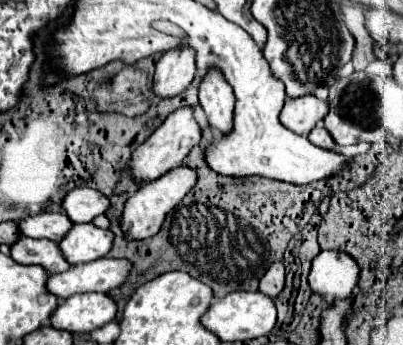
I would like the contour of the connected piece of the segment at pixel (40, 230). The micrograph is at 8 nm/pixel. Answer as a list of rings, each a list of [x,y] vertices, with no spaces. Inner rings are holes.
[[[40,213],[34,217],[26,217],[18,223],[20,233],[26,237],[42,237],[50,241],[62,241],[66,237],[66,231],[74,227],[74,223],[64,213]]]

